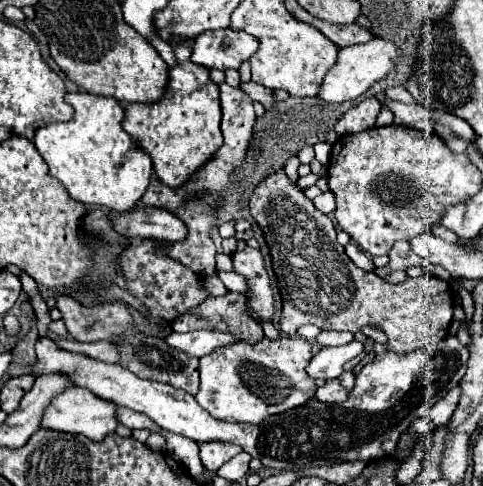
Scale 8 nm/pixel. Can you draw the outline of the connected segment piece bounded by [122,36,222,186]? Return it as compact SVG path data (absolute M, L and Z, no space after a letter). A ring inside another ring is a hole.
M174 36L172 40L176 66L168 70L168 86L156 102L126 104L124 130L138 140L140 148L150 154L154 174L166 186L180 186L194 170L198 170L220 146L220 88L210 80L210 70L190 60L192 46L186 38Z

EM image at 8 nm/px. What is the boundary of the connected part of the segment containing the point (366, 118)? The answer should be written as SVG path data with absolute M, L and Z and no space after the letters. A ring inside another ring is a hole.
M368 98L364 102L360 102L358 106L354 106L352 110L348 110L334 126L338 136L344 134L352 134L352 132L362 132L368 128L376 126L376 118L380 114L380 102L376 98Z

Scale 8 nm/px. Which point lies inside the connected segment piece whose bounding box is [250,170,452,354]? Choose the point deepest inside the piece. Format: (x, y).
(319, 284)

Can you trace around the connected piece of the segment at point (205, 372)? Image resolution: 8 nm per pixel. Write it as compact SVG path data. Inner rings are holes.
M280 338L268 340L250 346L246 342L236 342L230 346L222 346L200 358L200 390L196 394L196 402L214 418L226 422L248 422L260 424L270 414L280 414L290 408L302 406L316 392L314 380L306 374L306 366L312 360L312 342L302 338Z

